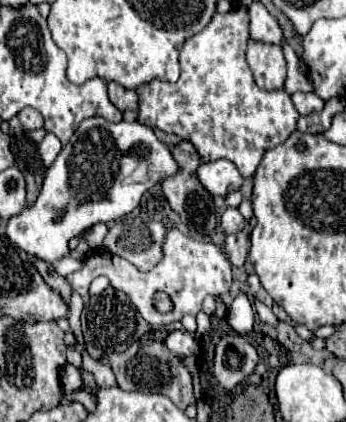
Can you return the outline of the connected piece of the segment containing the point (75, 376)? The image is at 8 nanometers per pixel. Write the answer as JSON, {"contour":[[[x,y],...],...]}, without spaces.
{"contour":[[[66,364],[60,372],[61,384],[64,392],[80,389],[83,385],[81,370],[73,365]]]}

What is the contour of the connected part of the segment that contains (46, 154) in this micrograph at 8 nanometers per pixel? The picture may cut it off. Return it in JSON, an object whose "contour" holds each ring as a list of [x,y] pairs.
{"contour":[[[47,133],[47,137],[45,137],[45,139],[41,141],[41,145],[39,145],[39,155],[41,155],[45,167],[49,167],[49,165],[55,161],[55,157],[59,155],[59,151],[61,151],[59,139],[57,139],[53,133]]]}

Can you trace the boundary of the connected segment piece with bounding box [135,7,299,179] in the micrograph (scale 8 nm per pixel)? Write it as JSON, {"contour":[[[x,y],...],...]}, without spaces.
{"contour":[[[233,7],[227,13],[217,11],[211,23],[201,33],[189,37],[183,43],[179,53],[179,63],[181,63],[179,81],[167,83],[153,79],[135,89],[139,97],[139,111],[137,111],[139,123],[145,123],[149,127],[159,127],[165,133],[179,135],[183,141],[193,143],[197,147],[197,153],[201,155],[201,163],[217,161],[217,159],[233,161],[245,179],[255,173],[261,161],[261,153],[265,149],[283,143],[297,129],[297,119],[299,119],[299,113],[291,103],[291,97],[283,89],[265,91],[255,85],[249,65],[245,61],[247,39],[249,39],[249,15],[245,7],[237,7],[237,9]]]}

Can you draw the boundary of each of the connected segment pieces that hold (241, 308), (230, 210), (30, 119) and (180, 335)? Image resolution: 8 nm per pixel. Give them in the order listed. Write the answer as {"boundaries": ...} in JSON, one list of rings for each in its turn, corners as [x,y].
{"boundaries":[[[[237,295],[235,301],[231,303],[229,307],[229,313],[227,313],[227,321],[229,325],[239,333],[239,335],[245,335],[251,331],[253,327],[253,321],[255,321],[255,311],[251,307],[251,301],[247,295]]],[[[227,207],[227,211],[221,217],[221,227],[225,229],[225,233],[239,233],[245,227],[245,219],[241,215],[239,209],[235,207]]],[[[25,107],[17,117],[19,117],[19,121],[21,121],[21,125],[23,125],[25,131],[43,129],[43,117],[41,117],[41,113],[39,113],[37,109],[33,109],[33,107]]],[[[173,331],[173,333],[169,333],[169,337],[165,339],[165,345],[179,359],[185,359],[189,355],[197,355],[197,351],[199,351],[195,339],[189,333],[185,333],[185,331]]]]}

